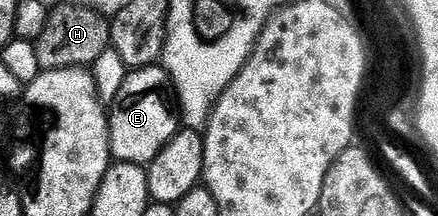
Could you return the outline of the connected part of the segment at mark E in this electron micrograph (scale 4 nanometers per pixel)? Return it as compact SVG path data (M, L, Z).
M152 65L131 69L126 72L123 84L115 95L115 100L109 103L109 122L111 125L111 158L120 163L138 163L149 165L155 159L157 153L171 140L171 136L180 130L181 123L167 108L167 95L169 91L169 78L162 66Z

